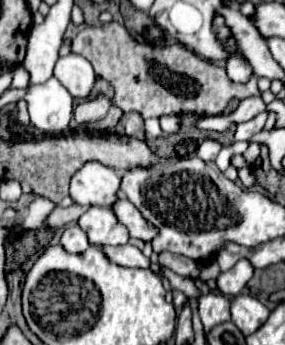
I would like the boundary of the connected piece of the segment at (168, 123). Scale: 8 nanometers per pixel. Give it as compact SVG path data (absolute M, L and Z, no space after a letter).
M164 115L164 117L160 117L160 127L164 133L172 133L172 131L180 129L180 121L176 115Z

